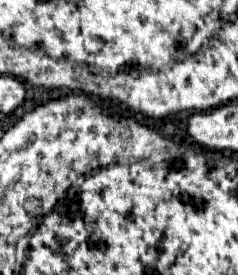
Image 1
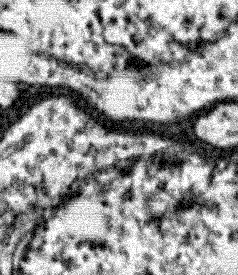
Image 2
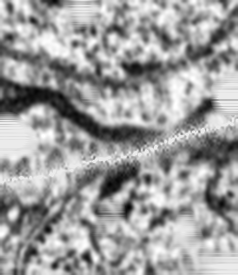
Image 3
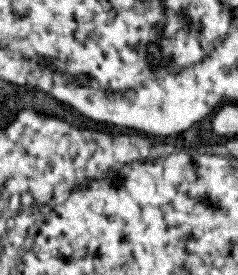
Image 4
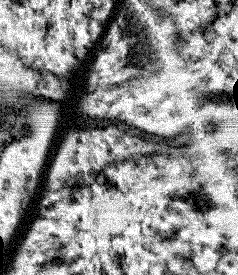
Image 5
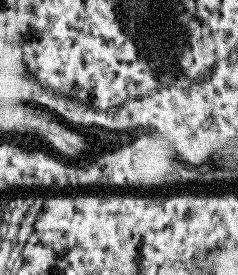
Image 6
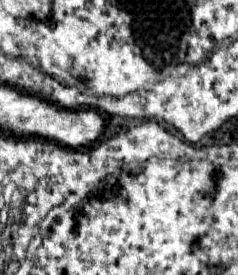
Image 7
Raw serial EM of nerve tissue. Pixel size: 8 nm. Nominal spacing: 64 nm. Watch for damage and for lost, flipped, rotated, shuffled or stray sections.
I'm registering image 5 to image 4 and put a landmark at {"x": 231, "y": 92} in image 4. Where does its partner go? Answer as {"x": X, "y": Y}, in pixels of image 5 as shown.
{"x": 212, "y": 81}

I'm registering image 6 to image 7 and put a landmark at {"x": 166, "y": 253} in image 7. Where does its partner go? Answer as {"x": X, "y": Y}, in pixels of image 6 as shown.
{"x": 163, "y": 237}

